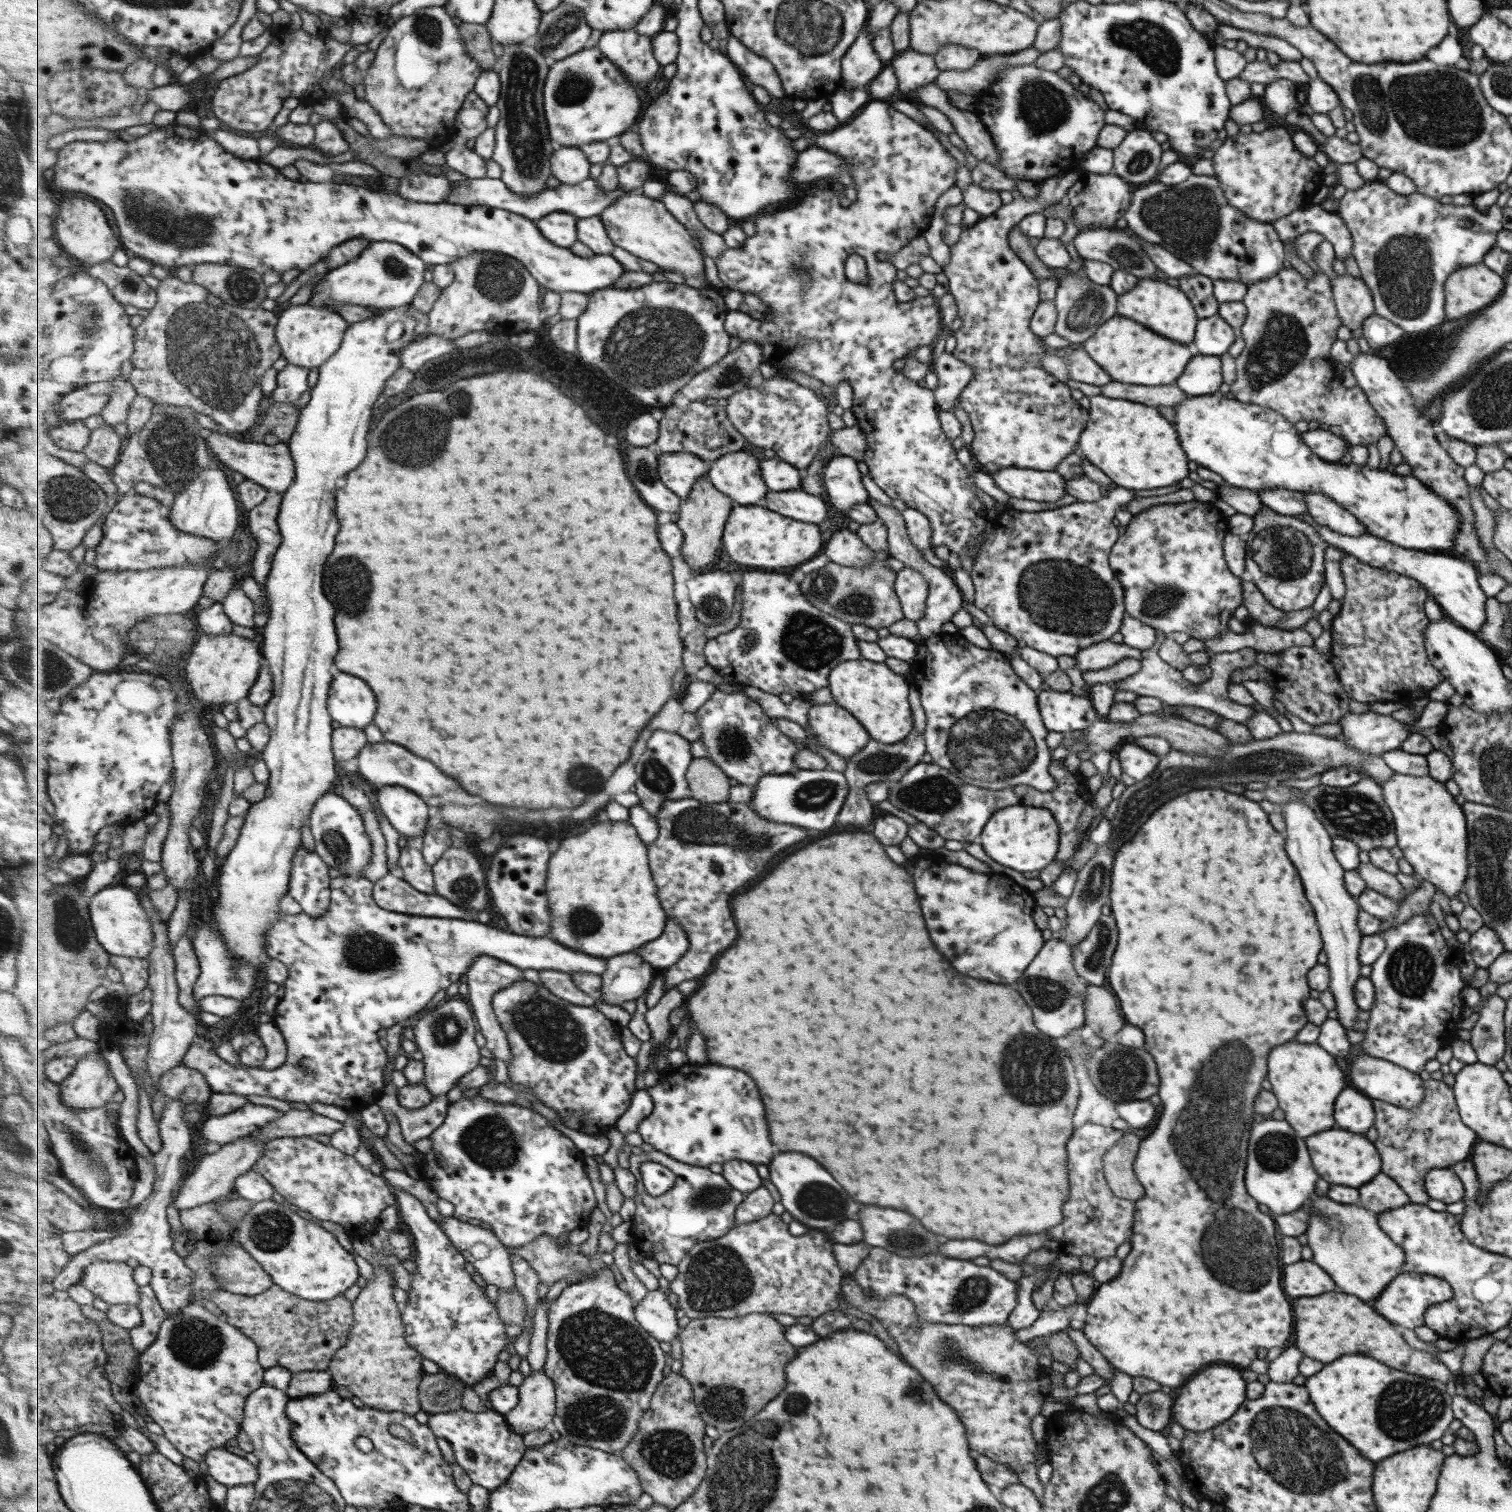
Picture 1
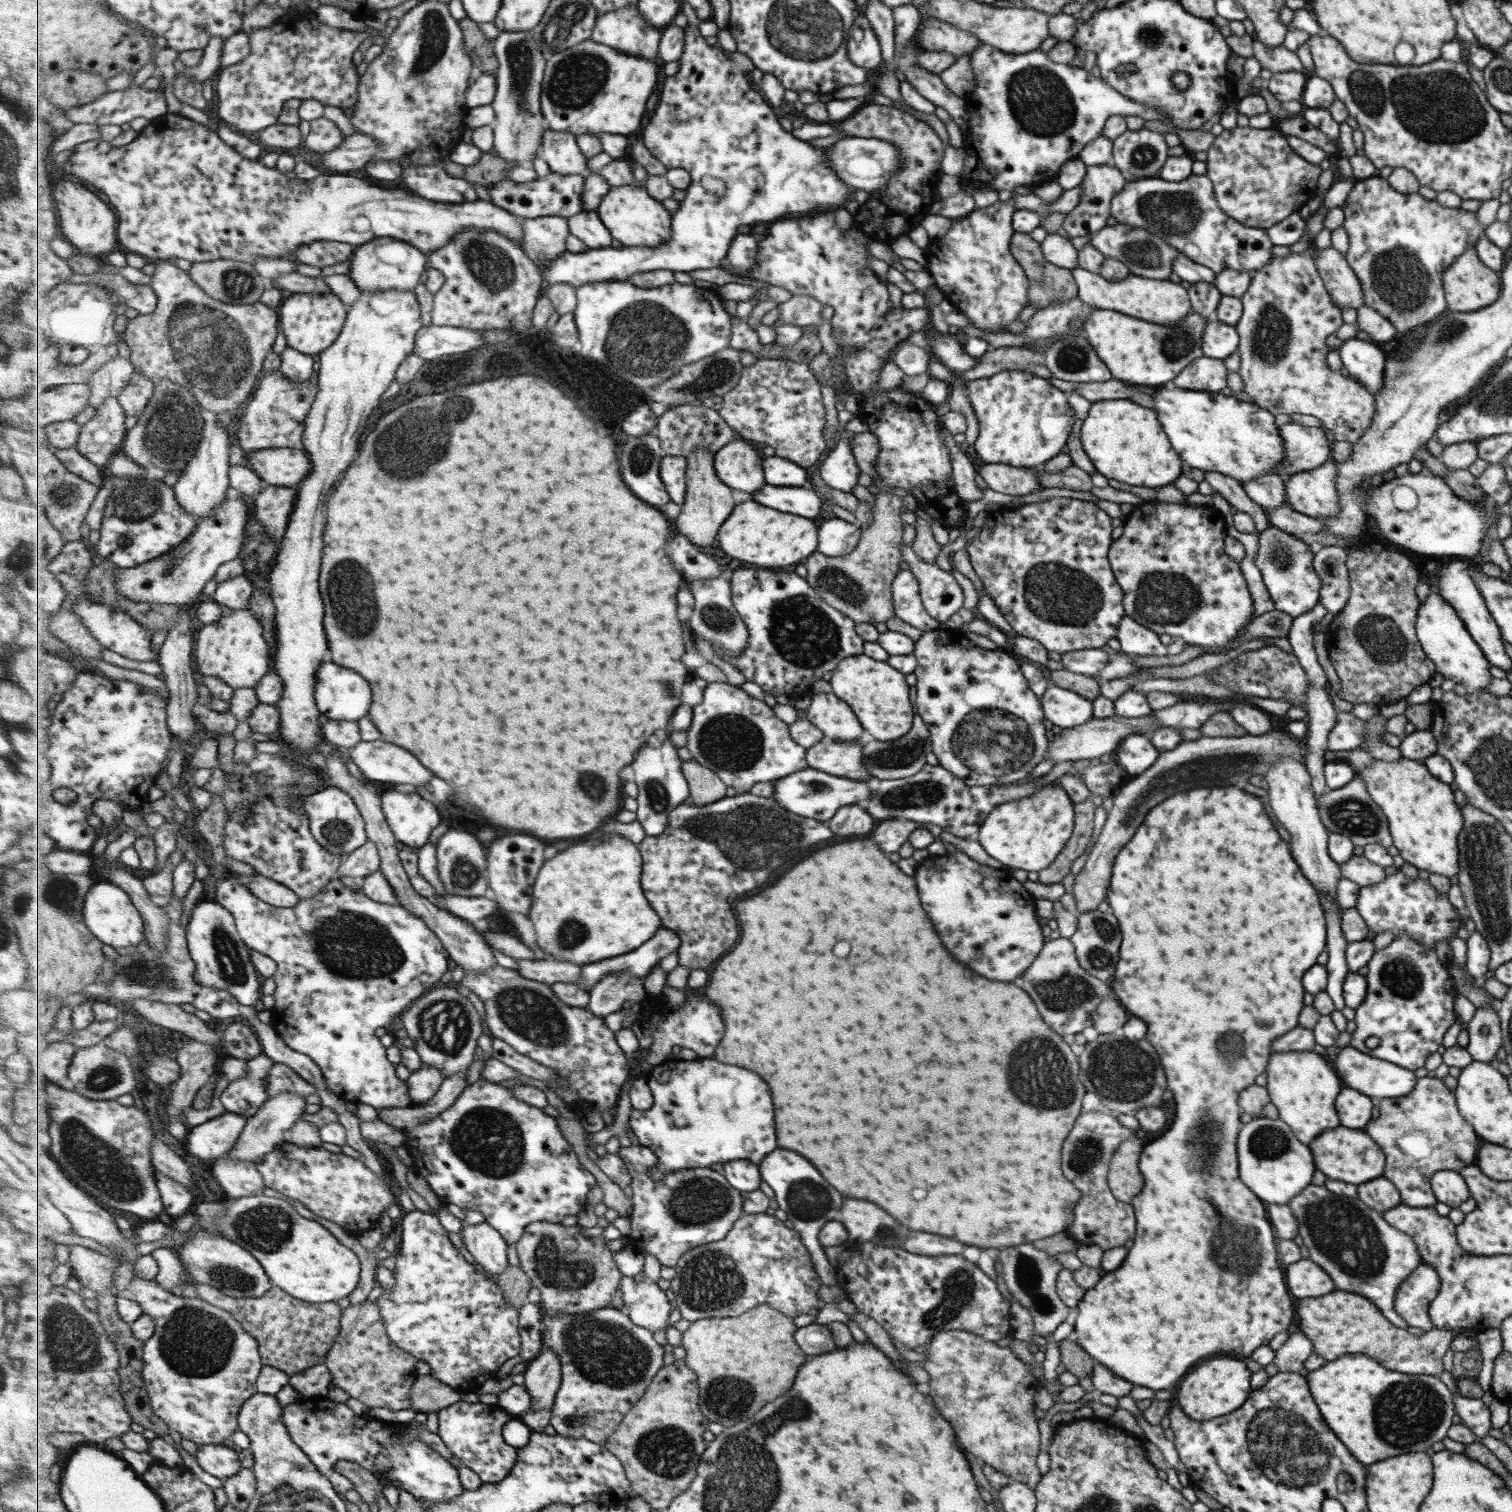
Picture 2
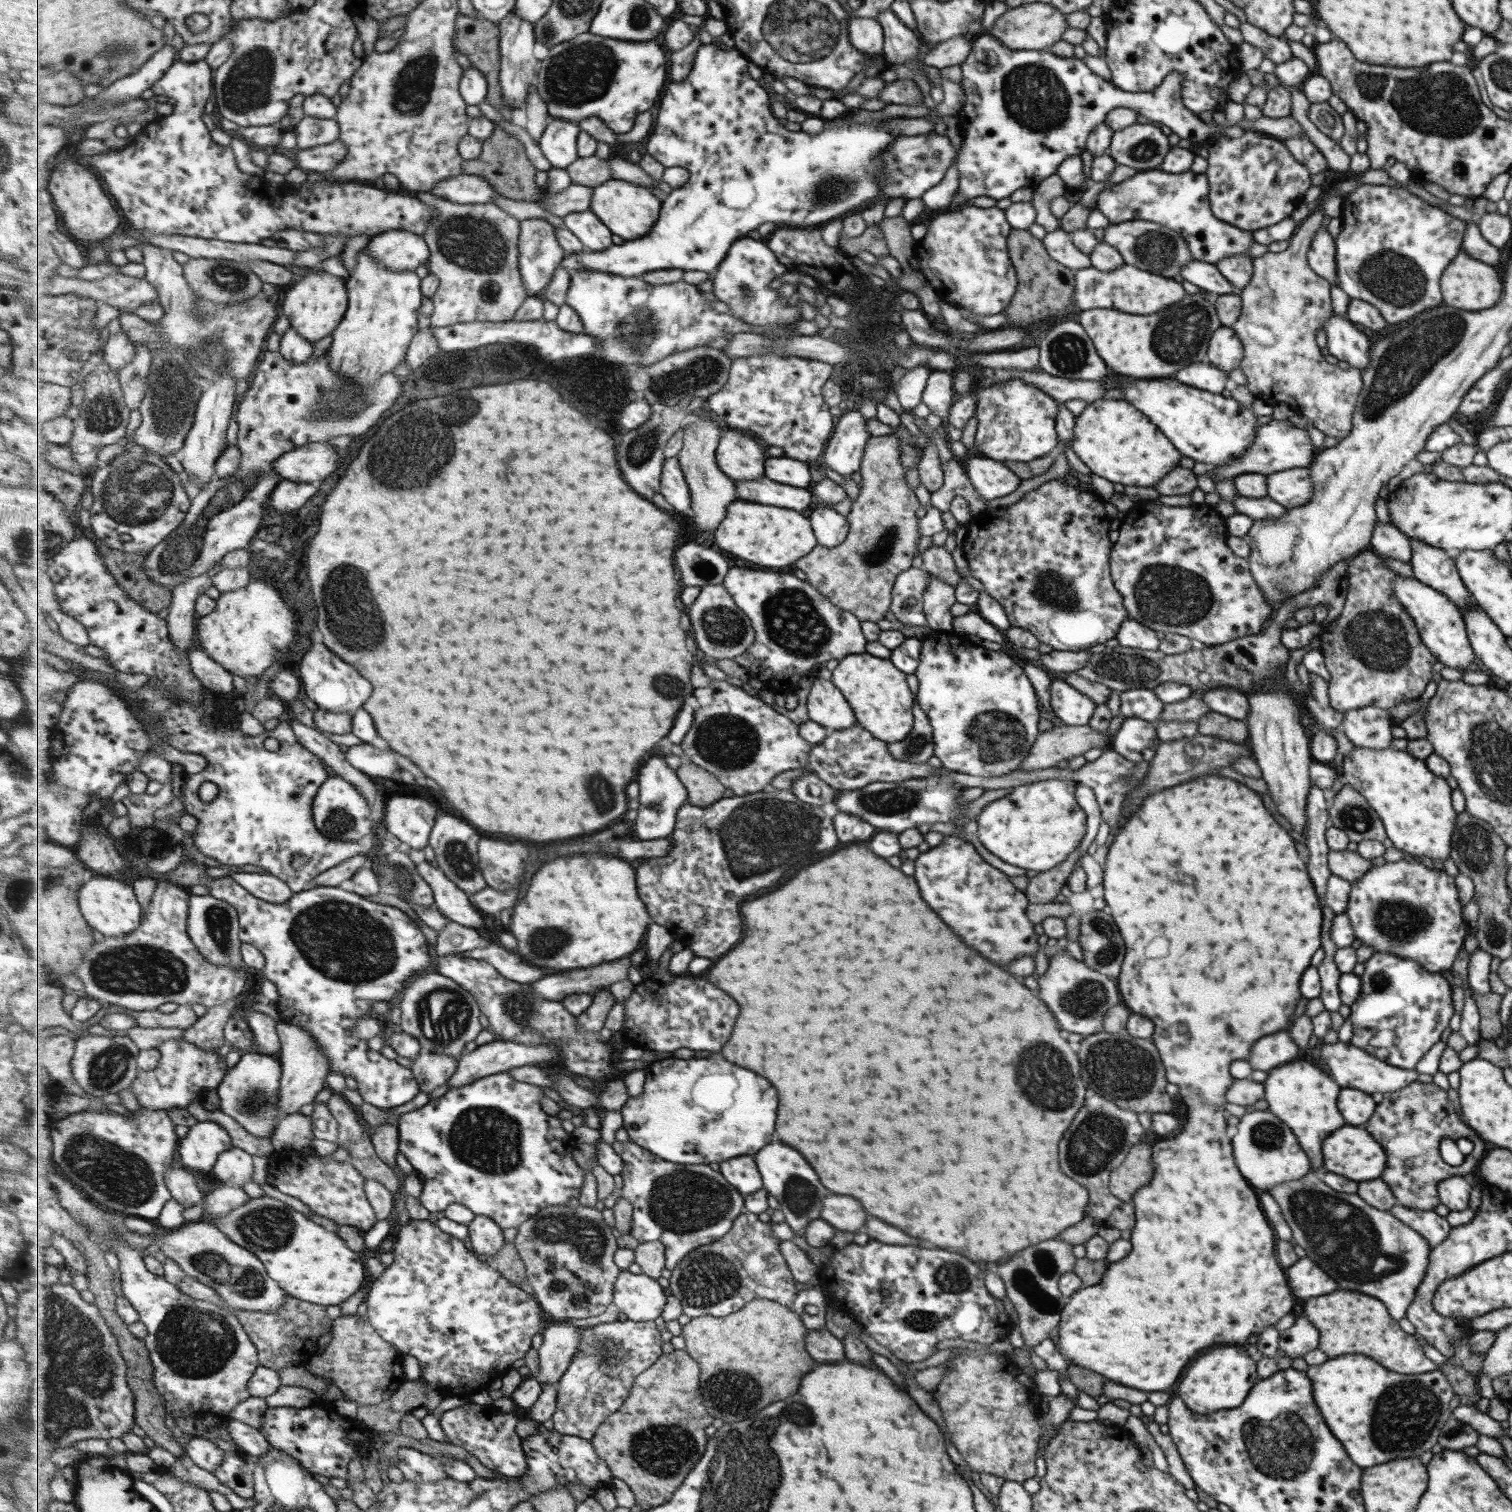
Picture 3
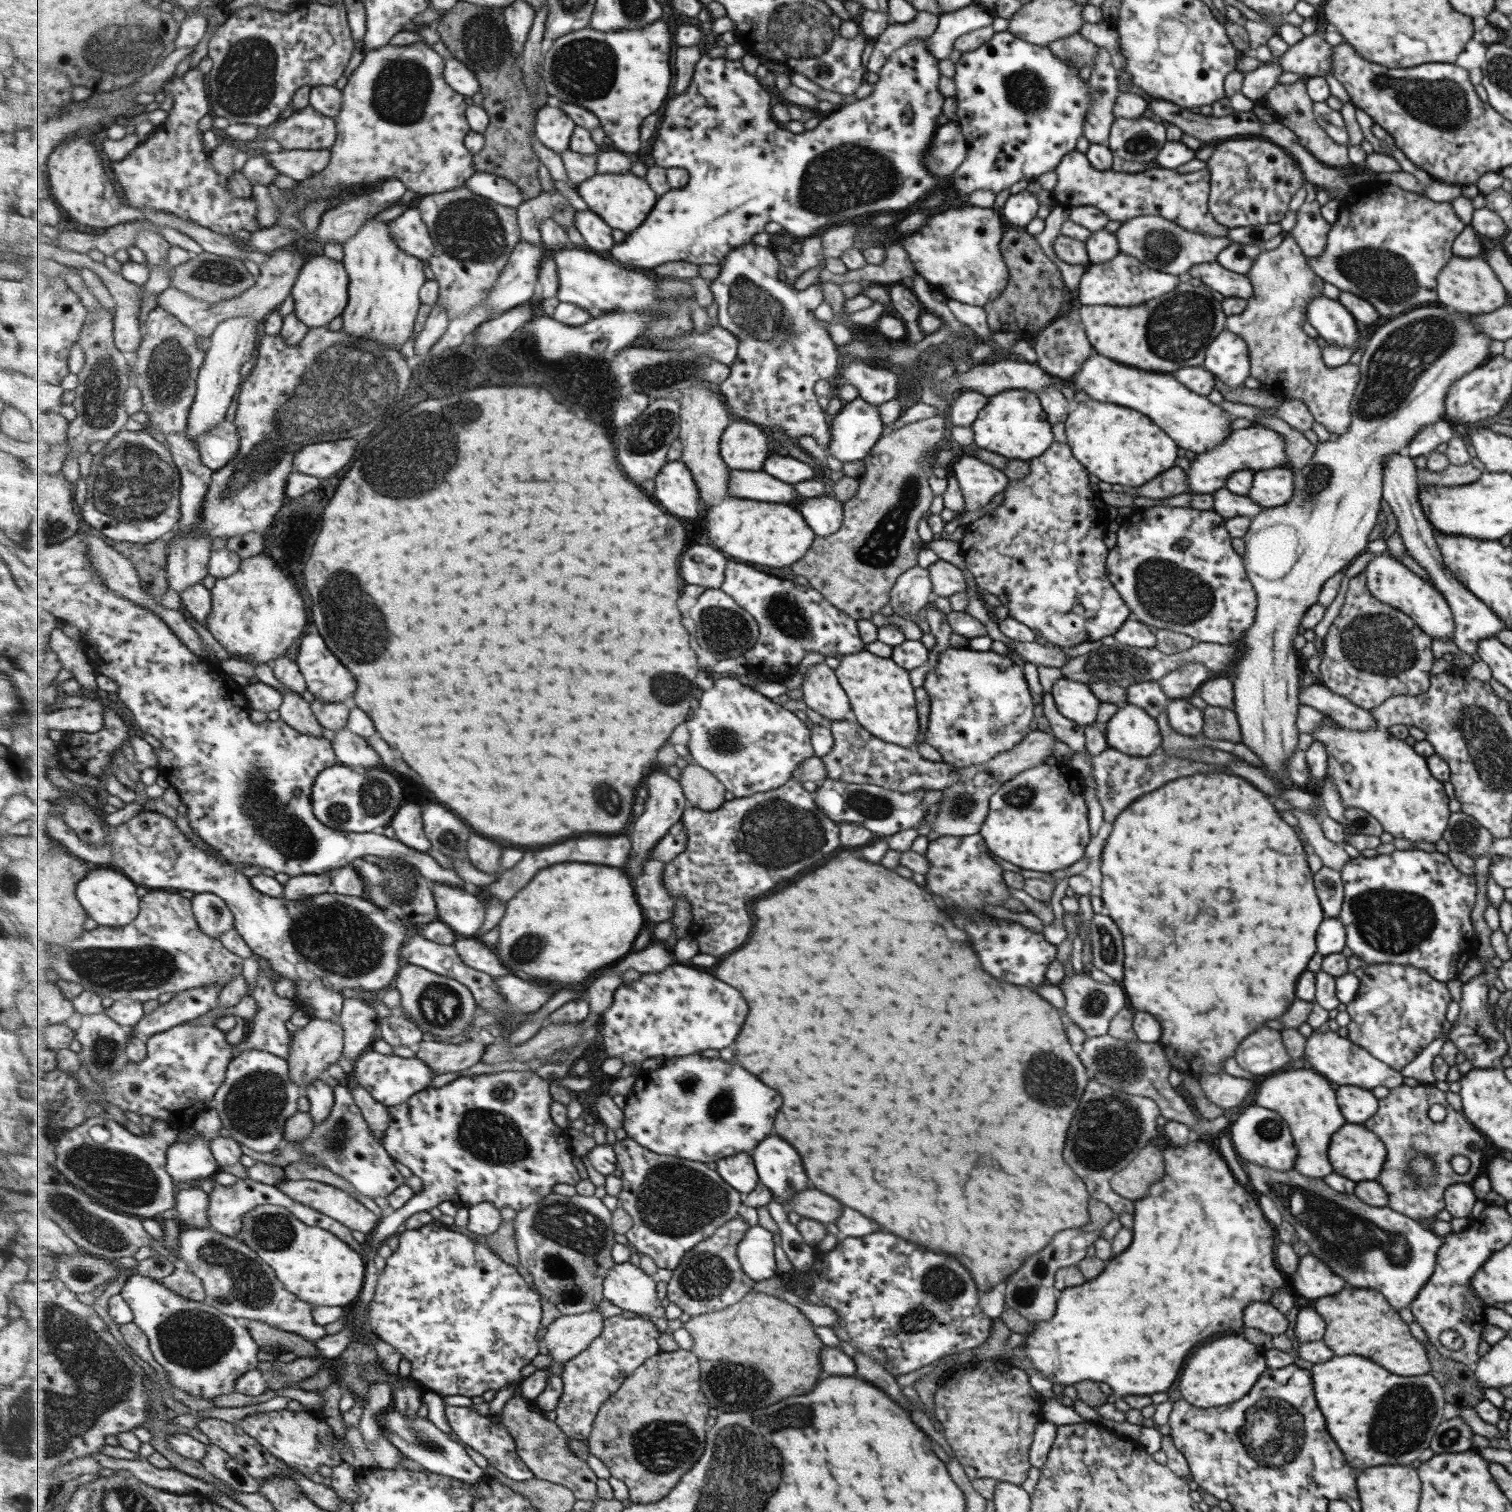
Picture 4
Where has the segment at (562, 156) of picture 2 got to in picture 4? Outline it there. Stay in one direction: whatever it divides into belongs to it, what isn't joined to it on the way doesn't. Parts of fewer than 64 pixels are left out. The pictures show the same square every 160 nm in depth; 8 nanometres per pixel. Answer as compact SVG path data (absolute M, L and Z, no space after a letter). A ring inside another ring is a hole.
M554 102L547 104L536 115L536 135L551 150L560 155L570 149L576 122Z

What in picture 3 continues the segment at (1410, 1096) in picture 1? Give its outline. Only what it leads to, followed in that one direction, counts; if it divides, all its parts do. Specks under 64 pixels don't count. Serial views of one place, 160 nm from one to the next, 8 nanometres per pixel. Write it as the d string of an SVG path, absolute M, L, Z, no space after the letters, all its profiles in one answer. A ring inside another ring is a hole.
M1336 1041L1335 1043L1324 1043L1319 1045L1319 1058L1325 1064L1325 1070L1329 1072L1329 1076L1341 1086L1345 1088L1349 1082L1349 1088L1361 1090L1365 1094L1373 1094L1373 1092L1395 1092L1401 1088L1405 1088L1416 1080L1418 1073L1414 1070L1403 1070L1395 1068L1390 1064L1385 1064L1382 1060L1375 1058L1373 1055L1367 1054L1363 1049L1351 1045L1349 1042Z

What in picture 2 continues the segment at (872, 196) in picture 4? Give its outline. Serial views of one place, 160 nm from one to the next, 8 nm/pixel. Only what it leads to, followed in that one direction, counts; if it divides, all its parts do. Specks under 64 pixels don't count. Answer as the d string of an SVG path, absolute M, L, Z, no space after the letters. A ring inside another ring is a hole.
M688 23L685 26L685 52L680 58L680 71L666 77L653 112L647 117L642 133L646 147L666 165L666 169L684 168L692 174L691 186L679 208L672 216L671 241L657 248L621 246L621 248L589 249L587 252L565 251L552 260L545 270L544 279L550 285L560 282L579 288L591 282L611 280L627 281L635 274L653 270L671 270L689 273L694 270L721 268L731 244L739 235L739 226L765 222L770 225L779 221L783 214L801 218L831 212L841 208L852 195L849 184L830 168L826 160L827 149L813 147L808 141L795 138L787 131L757 90L751 90L747 72L755 70L754 60L736 50L729 54L721 47L707 44L700 27Z

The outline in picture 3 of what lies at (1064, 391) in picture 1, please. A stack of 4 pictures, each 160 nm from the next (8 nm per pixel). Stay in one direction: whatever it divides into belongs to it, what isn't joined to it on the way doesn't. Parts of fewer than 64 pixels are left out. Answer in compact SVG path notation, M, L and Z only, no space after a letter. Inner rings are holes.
M968 204L946 214L934 214L931 219L925 236L913 250L913 257L919 266L918 272L931 286L936 298L977 316L1001 313L1010 304L1017 285L1007 254L1010 227L1003 210ZM1007 379L988 387L973 385L970 394L976 403L974 445L983 457L1027 463L1057 446L1054 418L1058 403L1036 386L1021 379Z

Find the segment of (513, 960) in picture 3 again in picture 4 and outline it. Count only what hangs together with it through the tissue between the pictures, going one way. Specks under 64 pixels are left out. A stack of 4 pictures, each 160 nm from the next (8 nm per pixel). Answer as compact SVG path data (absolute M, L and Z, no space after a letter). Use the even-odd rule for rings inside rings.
M477 937L458 938L455 946L462 956L463 962L470 965L471 968L479 969L494 977L513 973L499 960L499 954L493 952L491 945L482 943Z

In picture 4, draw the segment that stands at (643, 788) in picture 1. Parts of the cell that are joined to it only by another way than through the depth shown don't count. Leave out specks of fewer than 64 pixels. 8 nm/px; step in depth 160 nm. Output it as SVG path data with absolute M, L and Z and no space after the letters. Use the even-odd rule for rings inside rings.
M657 770L657 772L653 772L647 778L647 784L649 784L649 798L644 802L644 813L634 822L635 826L633 826L631 835L634 856L628 862L629 866L625 866L625 868L631 868L627 872L635 880L645 871L644 862L651 860L651 851L665 838L666 834L671 831L671 828L674 828L683 819L686 809L690 807L682 784L671 775Z

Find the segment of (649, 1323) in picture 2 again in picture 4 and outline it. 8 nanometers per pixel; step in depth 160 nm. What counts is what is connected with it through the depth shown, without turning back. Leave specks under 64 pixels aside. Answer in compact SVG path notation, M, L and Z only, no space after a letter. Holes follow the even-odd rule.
M629 1261L616 1264L609 1271L604 1283L604 1295L623 1311L631 1311L641 1317L655 1317L661 1308L657 1281Z

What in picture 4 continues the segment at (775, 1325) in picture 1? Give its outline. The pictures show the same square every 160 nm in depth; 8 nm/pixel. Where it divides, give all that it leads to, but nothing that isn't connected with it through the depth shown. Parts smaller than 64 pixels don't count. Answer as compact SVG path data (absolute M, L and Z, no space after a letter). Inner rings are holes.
M754 1290L738 1304L723 1311L691 1317L683 1326L695 1342L692 1351L702 1364L702 1391L719 1413L751 1412L767 1408L789 1396L805 1394L813 1388L819 1368L819 1348L822 1342L811 1330L809 1320L793 1304Z

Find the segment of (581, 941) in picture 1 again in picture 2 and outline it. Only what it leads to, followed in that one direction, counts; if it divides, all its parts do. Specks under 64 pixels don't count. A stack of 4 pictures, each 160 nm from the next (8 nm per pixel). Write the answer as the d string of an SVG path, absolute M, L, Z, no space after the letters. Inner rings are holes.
M605 830L605 832L609 832L609 834L603 840L585 840L585 842L579 842L579 844L567 848L567 850L552 851L546 863L542 866L542 870L538 874L538 879L534 884L534 903L531 907L529 919L534 924L537 938L536 944L539 950L545 952L545 954L553 954L557 960L567 960L567 962L575 962L579 966L585 966L585 964L589 965L589 962L614 959L613 956L626 955L627 952L634 952L639 946L643 946L663 926L662 917L659 916L658 912L655 912L654 908L651 908L651 904L649 904L649 900L645 896L645 890L641 886L644 863L641 848L622 834L612 833L609 830Z

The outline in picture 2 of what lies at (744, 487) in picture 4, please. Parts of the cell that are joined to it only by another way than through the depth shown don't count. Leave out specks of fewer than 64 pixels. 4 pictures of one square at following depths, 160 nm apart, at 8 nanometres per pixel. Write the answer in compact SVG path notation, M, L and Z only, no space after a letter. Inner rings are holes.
M767 484L763 490L755 494L755 500L759 500L761 504L767 504L769 508L781 510L781 512L791 512L795 516L807 516L811 519L815 516L816 519L819 519L822 516L822 498L819 498L808 486L803 486L803 488Z

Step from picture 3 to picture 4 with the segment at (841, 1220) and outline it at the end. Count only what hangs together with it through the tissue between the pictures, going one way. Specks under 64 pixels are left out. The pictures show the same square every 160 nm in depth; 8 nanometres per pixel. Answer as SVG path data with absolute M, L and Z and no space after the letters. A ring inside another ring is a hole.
M809 1188L797 1193L791 1201L779 1202L786 1206L787 1212L795 1212L801 1218L819 1221L823 1226L833 1224L841 1214L839 1202L819 1190Z

